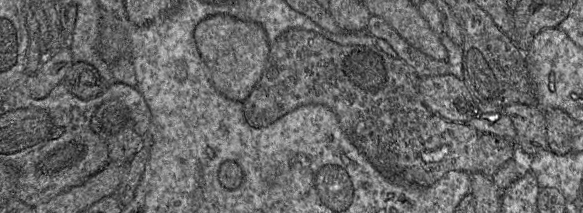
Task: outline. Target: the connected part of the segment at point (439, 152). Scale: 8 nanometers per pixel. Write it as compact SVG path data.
M292 28L270 45L262 75L242 102L243 113L252 127L263 128L302 105L326 106L378 171L418 187L430 186L452 170L481 172L483 153L480 133L468 123L449 121L432 112L422 102L419 80L415 70L404 60L389 56L377 46L340 45L316 32Z

